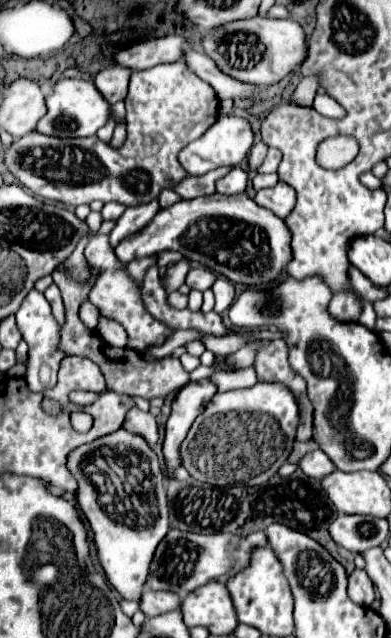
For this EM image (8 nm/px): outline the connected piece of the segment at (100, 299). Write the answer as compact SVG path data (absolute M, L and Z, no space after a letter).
M96 234L94 238L90 238L90 242L84 250L84 256L90 264L96 264L96 268L104 270L100 274L96 286L90 292L90 302L96 304L104 312L104 316L118 320L126 328L126 332L130 336L128 348L132 348L136 352L146 352L146 348L150 348L150 346L164 344L164 340L172 334L172 330L148 314L148 310L144 308L144 304L140 300L140 290L136 288L134 280L122 270L124 264L120 264L120 260L116 260L116 256L108 244L108 234Z

